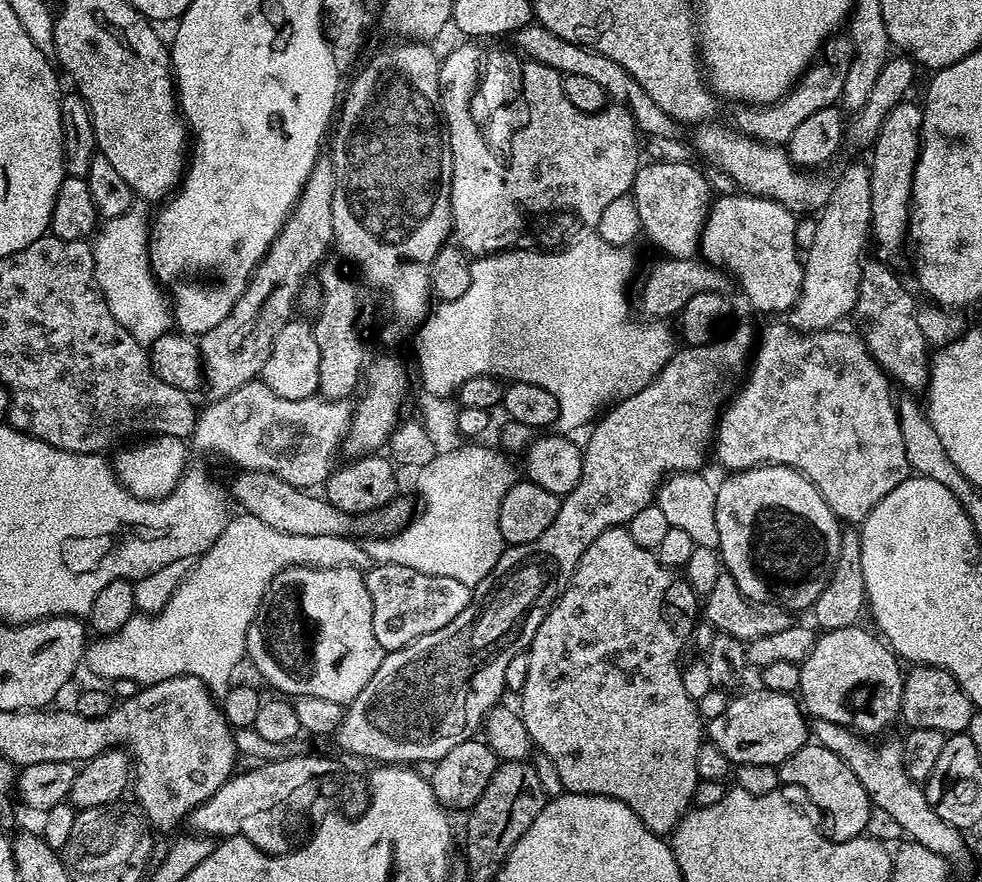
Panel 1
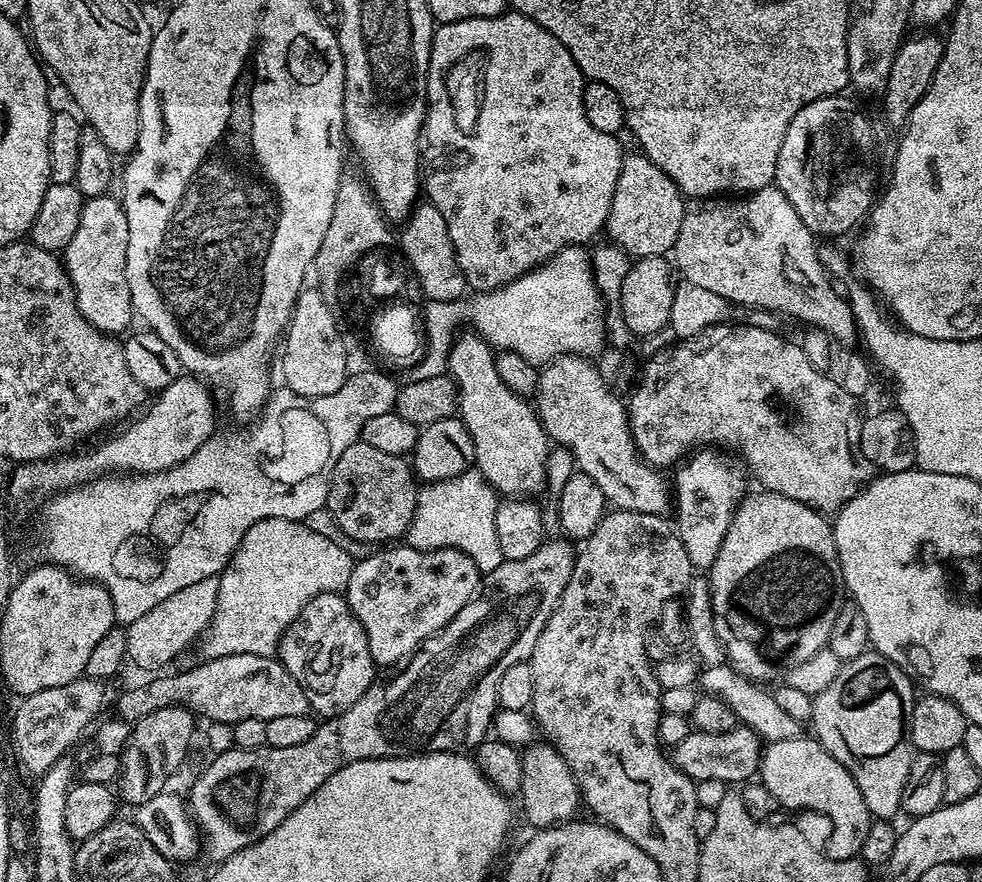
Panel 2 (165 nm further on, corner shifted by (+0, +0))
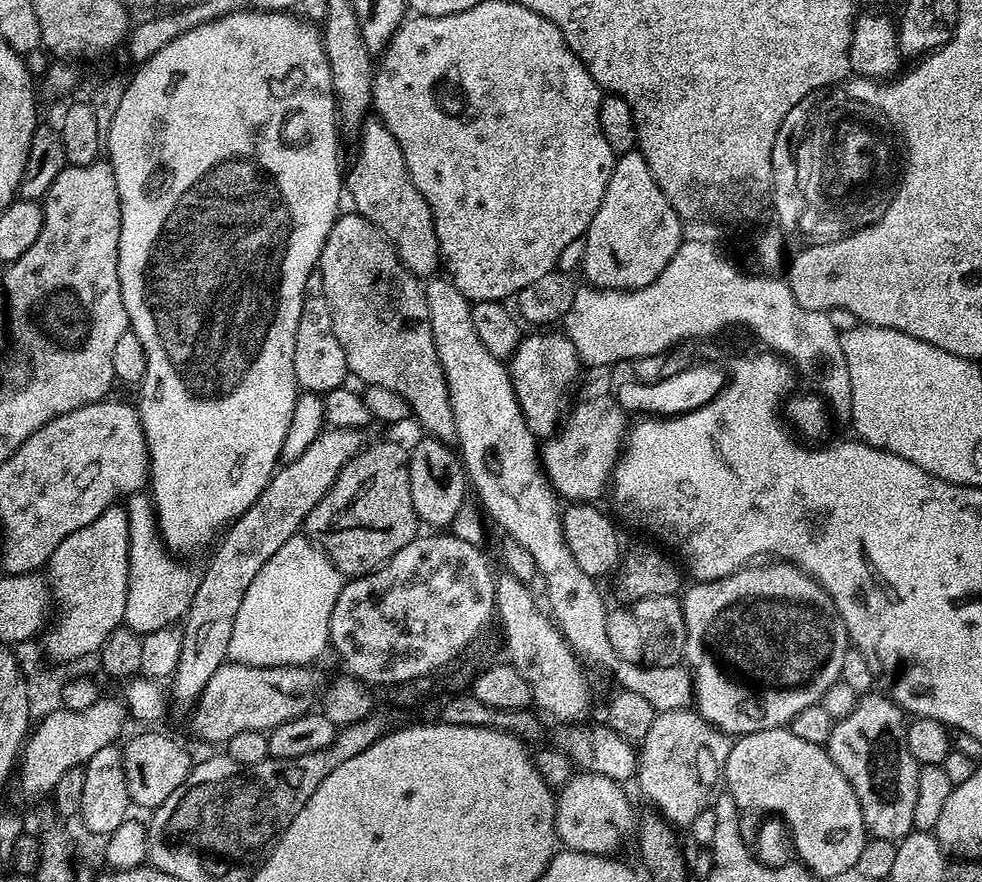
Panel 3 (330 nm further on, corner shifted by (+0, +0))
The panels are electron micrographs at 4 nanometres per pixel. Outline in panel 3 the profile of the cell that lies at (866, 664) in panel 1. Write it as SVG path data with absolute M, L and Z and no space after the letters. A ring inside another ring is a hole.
M869 690L857 699L848 716L833 723L826 745L828 757L842 770L862 806L869 837L878 840L899 842L913 831L920 765L906 746L907 729L904 709L883 691Z

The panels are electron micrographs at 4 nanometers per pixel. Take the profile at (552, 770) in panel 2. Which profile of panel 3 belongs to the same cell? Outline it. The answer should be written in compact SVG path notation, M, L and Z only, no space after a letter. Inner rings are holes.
M577 771L560 787L556 798L556 838L565 849L574 852L585 852L595 856L612 856L624 844L628 835L638 828L638 812L632 809L628 796L617 781L606 778L597 772Z

